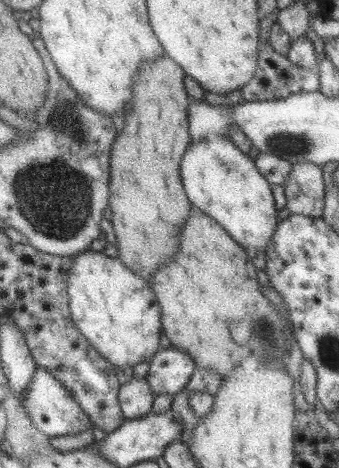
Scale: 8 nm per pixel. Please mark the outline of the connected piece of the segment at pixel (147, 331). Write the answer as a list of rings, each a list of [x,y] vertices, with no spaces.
[[[89,249],[72,258],[65,280],[72,323],[87,343],[114,367],[150,360],[159,350],[160,310],[150,282],[136,276],[119,259]]]

